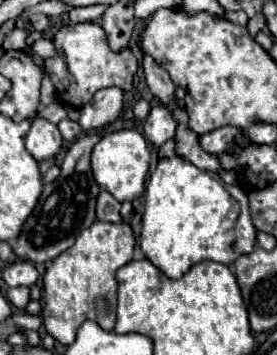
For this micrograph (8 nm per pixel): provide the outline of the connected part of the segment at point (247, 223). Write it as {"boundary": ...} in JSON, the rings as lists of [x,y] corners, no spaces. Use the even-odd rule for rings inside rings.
{"boundary":[[[181,155],[165,157],[151,173],[145,187],[145,213],[141,249],[169,279],[183,277],[195,263],[205,259],[223,265],[251,253],[257,229],[249,215],[247,195],[237,187],[237,197],[211,171],[195,167]]]}

